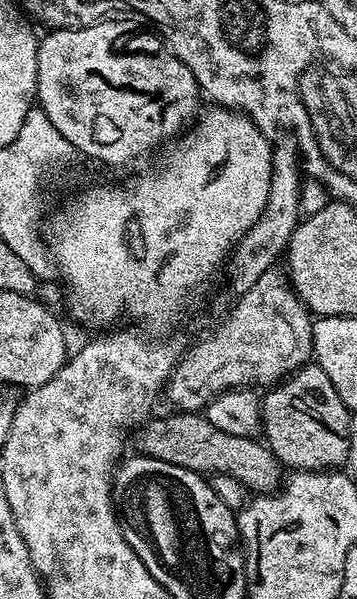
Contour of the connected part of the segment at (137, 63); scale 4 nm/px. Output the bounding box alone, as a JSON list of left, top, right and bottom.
[35,19,201,165]

